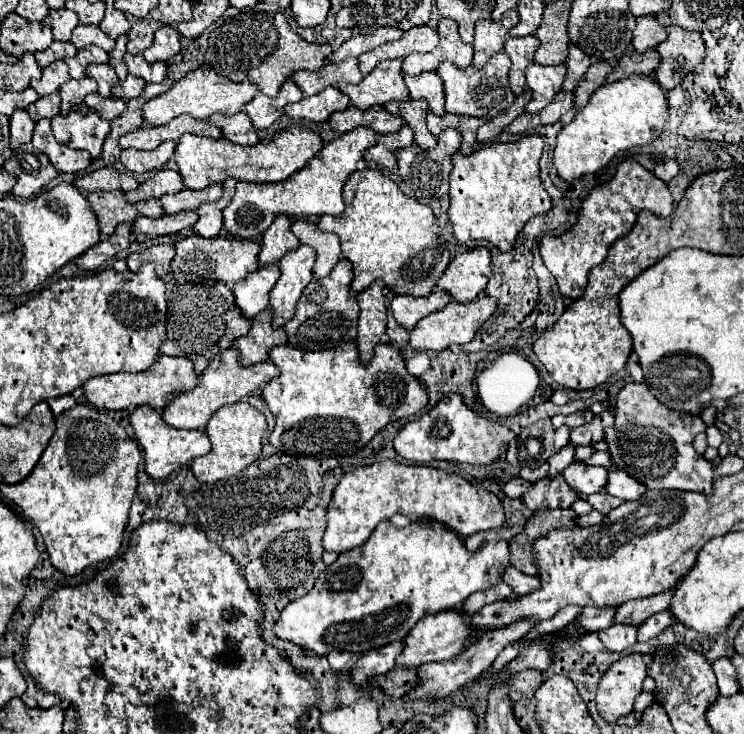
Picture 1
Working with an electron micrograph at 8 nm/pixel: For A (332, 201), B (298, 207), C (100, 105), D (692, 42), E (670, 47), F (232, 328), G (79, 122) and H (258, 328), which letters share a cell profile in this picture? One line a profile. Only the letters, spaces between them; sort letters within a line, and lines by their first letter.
A B
C
D E
F
G
H

